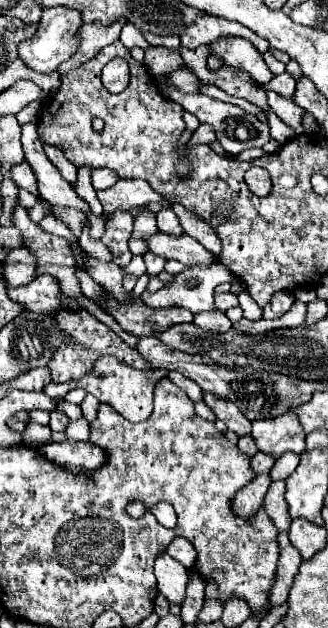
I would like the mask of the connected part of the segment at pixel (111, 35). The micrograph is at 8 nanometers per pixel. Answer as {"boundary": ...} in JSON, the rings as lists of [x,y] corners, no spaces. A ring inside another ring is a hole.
{"boundary":[[[122,21],[110,25],[110,27],[104,27],[100,23],[90,23],[90,25],[84,25],[80,29],[80,45],[78,45],[78,51],[68,59],[64,61],[60,67],[58,67],[58,73],[60,75],[66,75],[68,71],[80,67],[82,63],[90,61],[96,53],[100,53],[106,45],[114,43],[118,37],[120,37],[120,29],[122,29]]]}

